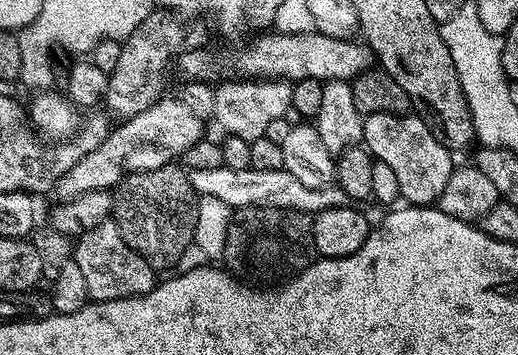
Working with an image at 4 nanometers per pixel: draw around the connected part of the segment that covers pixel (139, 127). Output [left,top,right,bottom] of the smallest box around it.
[54,97,205,199]

